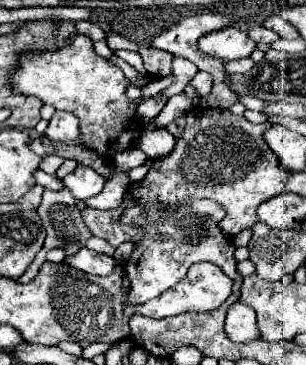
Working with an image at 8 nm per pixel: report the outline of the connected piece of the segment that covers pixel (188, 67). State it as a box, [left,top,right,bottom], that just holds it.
[165,56,197,96]

